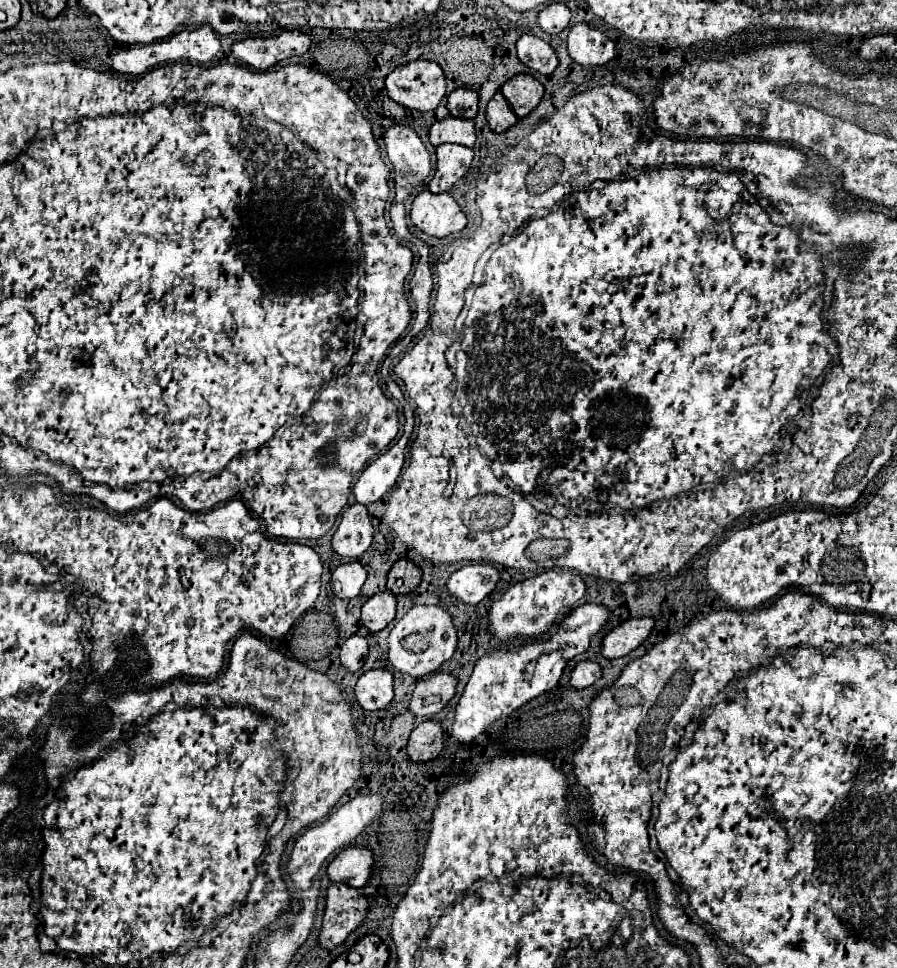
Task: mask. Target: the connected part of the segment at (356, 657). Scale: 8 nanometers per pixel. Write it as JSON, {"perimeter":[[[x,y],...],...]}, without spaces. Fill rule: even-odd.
{"perimeter":[[[352,635],[342,647],[340,647],[340,661],[344,665],[344,669],[348,671],[358,671],[362,667],[362,661],[368,653],[368,645],[366,639]]]}

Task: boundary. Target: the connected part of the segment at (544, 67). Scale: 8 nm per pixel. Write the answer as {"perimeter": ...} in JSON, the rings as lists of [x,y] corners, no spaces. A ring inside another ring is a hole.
{"perimeter":[[[524,33],[518,39],[516,47],[518,47],[518,59],[542,75],[550,75],[558,65],[558,57],[554,49],[536,35]]]}

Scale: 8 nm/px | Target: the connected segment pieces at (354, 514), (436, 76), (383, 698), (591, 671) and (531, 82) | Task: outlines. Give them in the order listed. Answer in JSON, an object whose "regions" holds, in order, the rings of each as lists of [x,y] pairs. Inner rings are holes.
{"regions":[[[[350,505],[340,519],[340,525],[332,537],[332,549],[340,557],[358,559],[372,543],[372,523],[364,505]]],[[[412,61],[386,77],[386,91],[408,109],[432,111],[446,95],[446,77],[434,61]]],[[[370,669],[356,683],[356,699],[362,709],[384,709],[394,697],[392,673],[386,669]]],[[[584,661],[584,663],[578,663],[574,667],[572,677],[570,677],[570,685],[574,689],[586,689],[592,683],[596,683],[600,677],[602,677],[600,665],[598,663],[592,663],[592,661]]],[[[514,75],[502,85],[502,95],[518,117],[526,117],[540,103],[544,87],[532,75]]]]}

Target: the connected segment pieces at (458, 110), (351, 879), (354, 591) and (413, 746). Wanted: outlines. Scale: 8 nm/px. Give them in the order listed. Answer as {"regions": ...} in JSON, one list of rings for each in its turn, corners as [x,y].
{"regions":[[[[456,89],[448,95],[446,107],[452,117],[474,119],[478,113],[478,93],[472,89]]],[[[346,847],[342,849],[326,867],[328,879],[334,883],[346,883],[352,887],[362,887],[366,885],[370,877],[370,867],[372,859],[368,863],[360,863],[360,853],[372,853],[366,847]]],[[[358,561],[344,563],[344,565],[336,567],[332,571],[332,579],[330,579],[336,597],[346,599],[346,601],[360,593],[364,581],[366,581],[366,571]]],[[[424,721],[410,733],[406,751],[414,763],[426,763],[438,757],[438,753],[442,751],[442,743],[444,743],[444,737],[442,737],[440,723]]]]}

